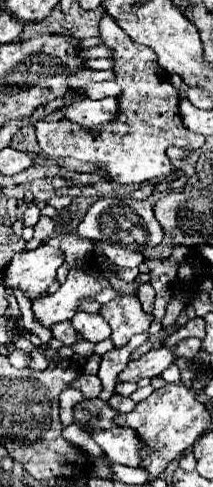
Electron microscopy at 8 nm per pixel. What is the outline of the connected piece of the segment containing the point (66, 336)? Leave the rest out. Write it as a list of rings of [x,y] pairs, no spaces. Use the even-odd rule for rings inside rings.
[[[63,321],[52,326],[68,326],[68,329],[63,330],[63,327],[56,329],[58,331],[58,339],[61,340],[65,346],[72,346],[76,341],[80,341],[80,339],[82,339],[82,337],[80,337],[80,333],[72,327],[72,321]]]

